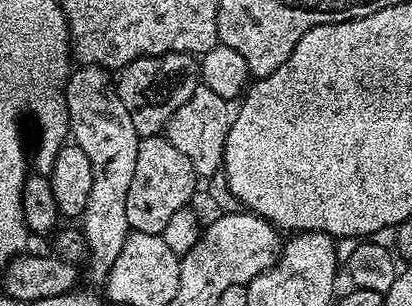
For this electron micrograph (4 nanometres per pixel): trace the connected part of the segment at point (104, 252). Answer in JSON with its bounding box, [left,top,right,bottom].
[66,64,140,282]

